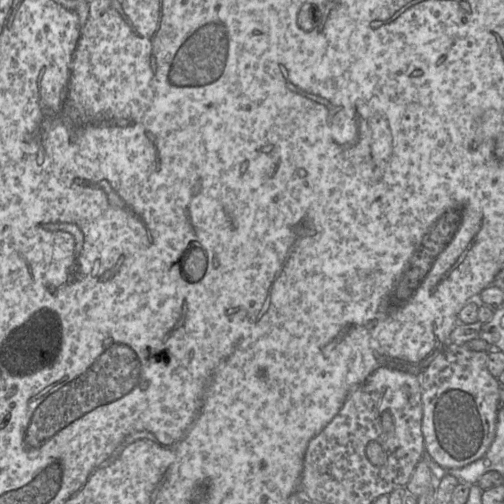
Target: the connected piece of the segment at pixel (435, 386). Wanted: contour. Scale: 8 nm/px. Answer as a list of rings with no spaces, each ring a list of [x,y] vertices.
[[[449,342],[418,375],[422,392],[422,433],[425,455],[444,469],[461,468],[484,457],[494,440],[501,385],[489,372],[487,358],[488,352],[473,351],[463,344]]]

